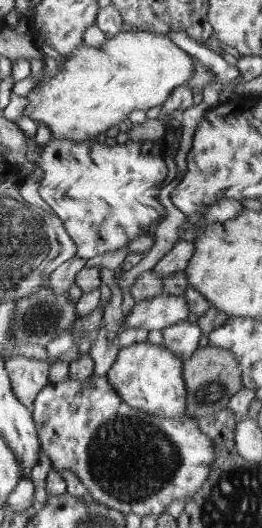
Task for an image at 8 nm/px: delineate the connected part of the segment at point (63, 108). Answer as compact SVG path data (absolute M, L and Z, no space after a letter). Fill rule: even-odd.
M131 29L129 31L120 32L114 37L107 37L106 42L99 48L82 44L72 55L64 60L64 64L60 66L60 70L58 70L57 74L51 80L41 85L38 84L38 86L26 96L30 100L30 103L28 107L24 109L24 116L30 120L42 121L48 125L52 133L51 138L68 138L77 142L83 142L90 138L96 138L97 135L108 131L113 125L122 123L124 119L128 118L128 115L130 115L132 111L142 109L146 112L148 109L152 109L152 107L161 106L172 93L175 92L176 88L179 88L181 85L186 85L192 77L194 77L194 61L192 61L192 57L190 57L187 51L184 51L174 42L169 35Z

